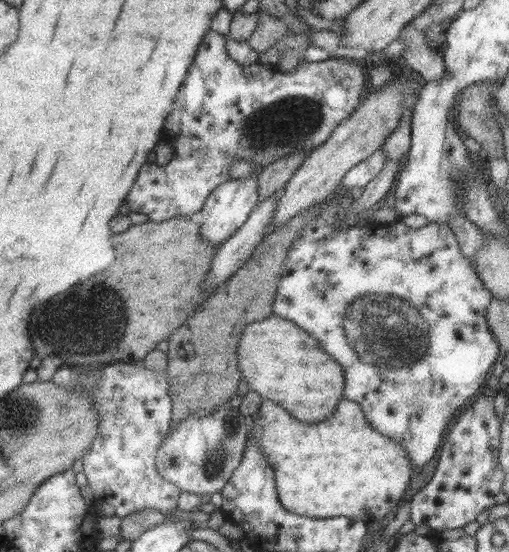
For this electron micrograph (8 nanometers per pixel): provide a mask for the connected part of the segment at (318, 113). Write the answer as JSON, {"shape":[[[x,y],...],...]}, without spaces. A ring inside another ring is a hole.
{"shape":[[[211,29],[206,31],[200,41],[200,46],[193,57],[190,67],[182,81],[182,85],[178,88],[178,93],[173,101],[173,107],[171,113],[168,113],[168,143],[173,150],[171,159],[163,166],[150,165],[147,162],[138,169],[138,175],[131,191],[126,193],[126,199],[131,214],[138,212],[147,216],[148,221],[164,221],[173,217],[186,216],[190,217],[195,211],[200,211],[208,194],[212,192],[218,185],[230,181],[230,175],[228,175],[228,166],[234,162],[234,160],[244,159],[244,161],[254,164],[254,167],[264,167],[269,163],[277,160],[277,158],[284,157],[286,155],[294,154],[294,152],[306,152],[309,153],[314,148],[322,145],[326,138],[330,137],[332,130],[336,129],[336,125],[340,121],[348,118],[350,114],[355,110],[358,105],[358,101],[361,101],[365,94],[365,69],[366,62],[359,60],[352,60],[352,62],[344,62],[344,60],[338,60],[336,58],[328,58],[324,61],[306,62],[299,61],[294,71],[290,73],[284,73],[280,71],[277,66],[262,65],[258,61],[253,64],[239,64],[236,63],[230,56],[227,55],[225,46],[225,37],[221,33],[216,33]]]}

